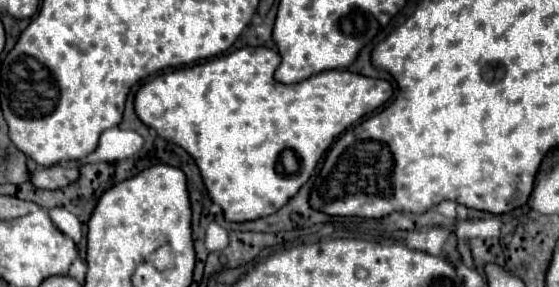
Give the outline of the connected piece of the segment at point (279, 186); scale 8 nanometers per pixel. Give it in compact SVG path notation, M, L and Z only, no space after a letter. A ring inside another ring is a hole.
M245 46L207 62L163 72L145 82L135 96L135 112L141 122L193 156L211 200L223 208L229 222L265 218L283 208L311 178L317 162L335 138L393 96L387 80L367 78L349 70L327 70L299 84L285 86L273 78L279 62L281 56L271 48Z

